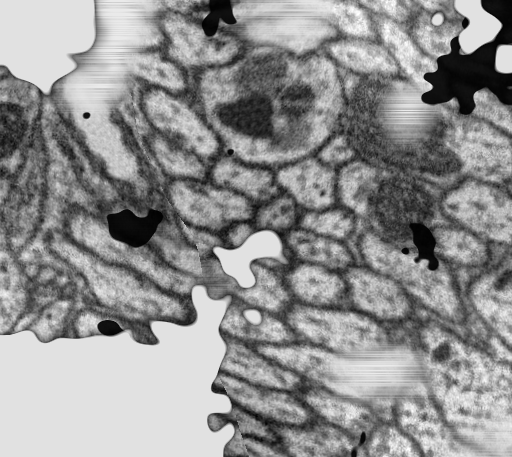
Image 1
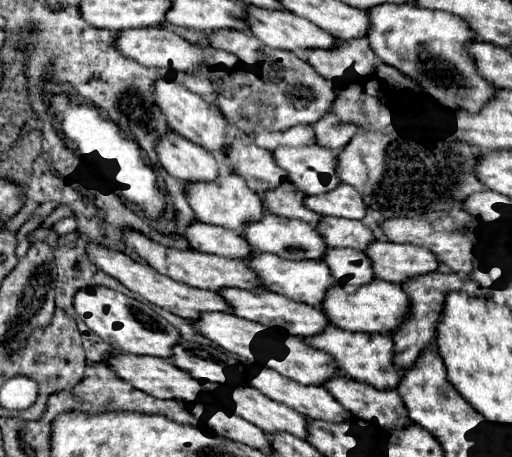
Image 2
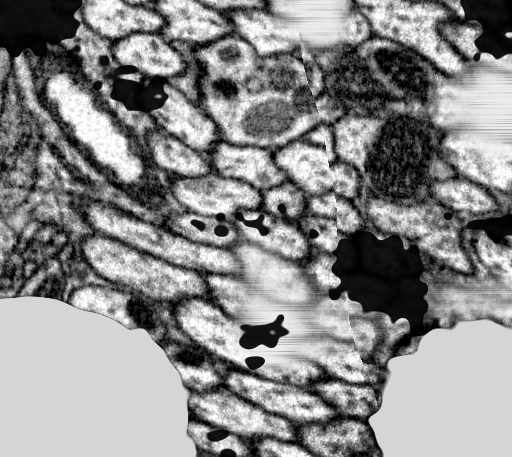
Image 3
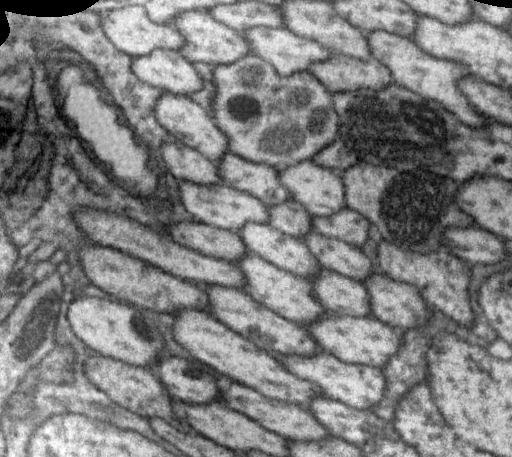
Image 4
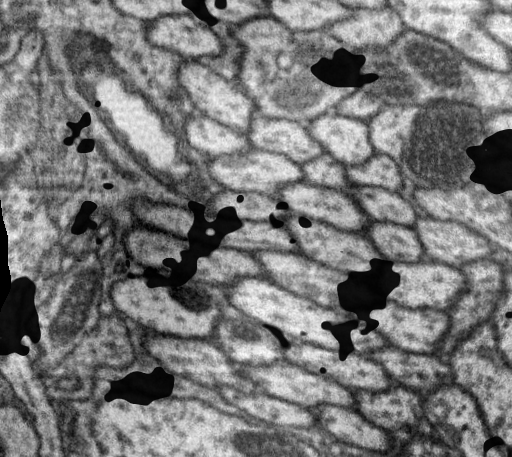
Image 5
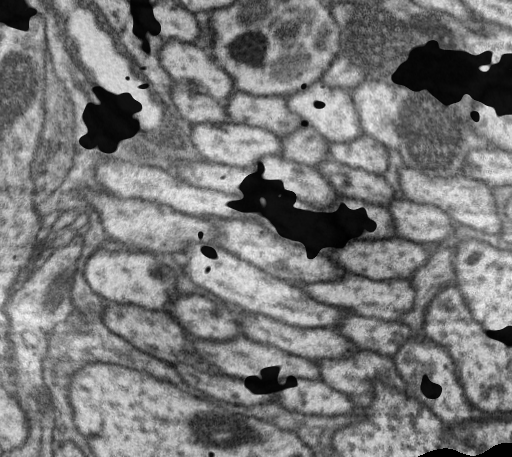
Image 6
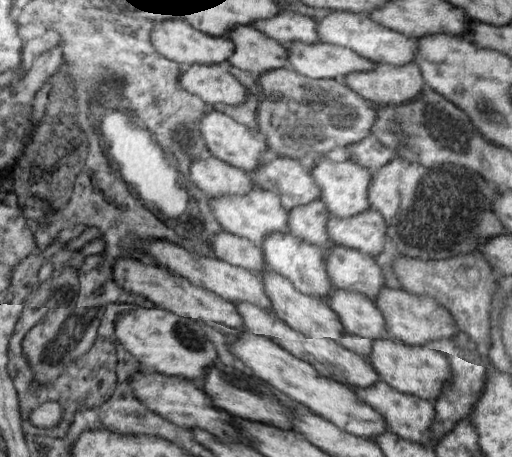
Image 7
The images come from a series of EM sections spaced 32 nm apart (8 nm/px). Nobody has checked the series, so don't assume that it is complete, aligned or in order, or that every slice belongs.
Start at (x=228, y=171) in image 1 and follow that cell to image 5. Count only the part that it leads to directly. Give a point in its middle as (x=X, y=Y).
(x=288, y=136)

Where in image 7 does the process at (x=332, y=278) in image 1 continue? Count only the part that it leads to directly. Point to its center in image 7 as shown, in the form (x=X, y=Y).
(x=361, y=317)

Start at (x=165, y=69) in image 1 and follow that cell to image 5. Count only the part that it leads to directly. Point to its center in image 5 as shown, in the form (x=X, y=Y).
(x=184, y=33)

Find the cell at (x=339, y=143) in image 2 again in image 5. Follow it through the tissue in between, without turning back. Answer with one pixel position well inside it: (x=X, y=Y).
(x=363, y=106)

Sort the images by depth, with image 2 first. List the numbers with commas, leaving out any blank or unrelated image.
2, 7, 5, 3, 4, 6, 1

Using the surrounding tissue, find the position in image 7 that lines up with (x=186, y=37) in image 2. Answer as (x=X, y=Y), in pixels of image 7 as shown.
(x=246, y=81)

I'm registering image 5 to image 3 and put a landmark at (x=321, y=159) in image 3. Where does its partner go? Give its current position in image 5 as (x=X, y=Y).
(x=350, y=129)

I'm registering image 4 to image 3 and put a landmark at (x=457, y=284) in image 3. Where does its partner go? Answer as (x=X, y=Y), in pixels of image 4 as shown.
(x=460, y=340)

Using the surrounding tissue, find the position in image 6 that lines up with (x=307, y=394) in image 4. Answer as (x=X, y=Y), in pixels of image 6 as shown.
(x=343, y=318)

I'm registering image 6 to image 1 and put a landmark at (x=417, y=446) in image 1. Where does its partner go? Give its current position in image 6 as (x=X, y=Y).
(x=444, y=347)

